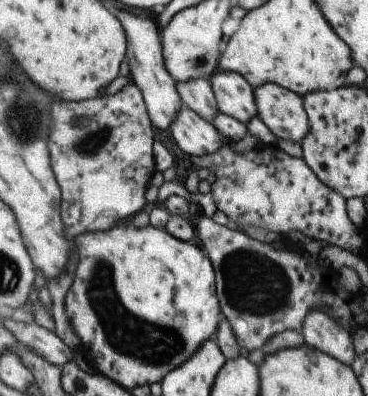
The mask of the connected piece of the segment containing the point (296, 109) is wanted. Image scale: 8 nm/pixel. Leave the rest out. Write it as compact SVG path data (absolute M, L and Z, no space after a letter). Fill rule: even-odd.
M275 83L257 85L252 92L257 117L275 137L299 143L307 135L309 125L299 95Z

